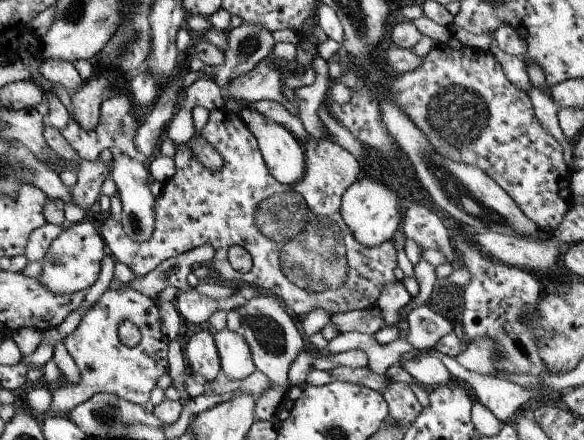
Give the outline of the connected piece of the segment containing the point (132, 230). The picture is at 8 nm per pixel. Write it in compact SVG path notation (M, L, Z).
M111 148L109 151L112 154L109 178L115 183L121 202L119 224L129 240L135 243L144 243L152 237L154 231L153 203L155 197L151 194L150 186L147 184L147 169L141 164L142 159L139 157L132 159L117 148Z

